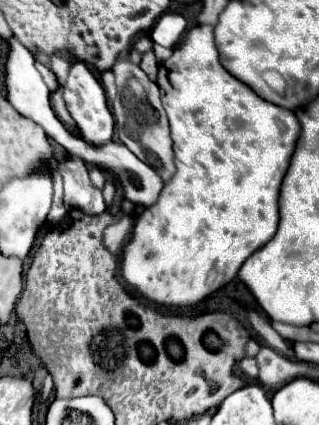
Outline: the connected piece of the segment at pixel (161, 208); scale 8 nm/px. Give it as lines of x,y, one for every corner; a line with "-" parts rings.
197,25
187,31
171,59
159,65
157,85
165,87
163,107
171,125
177,173
163,187
159,201
137,217
133,237
123,251
121,277
159,305
189,307
227,285
245,259
277,233
281,183
297,147
301,123
295,111
261,99
221,65
211,25

